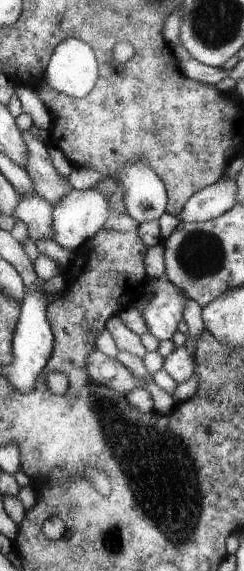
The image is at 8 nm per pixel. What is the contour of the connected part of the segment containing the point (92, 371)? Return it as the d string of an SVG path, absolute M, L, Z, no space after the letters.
M94 349L88 356L86 356L86 374L90 376L92 382L101 384L114 390L125 394L142 386L142 378L134 376L128 368L124 368L115 358L108 358L104 353Z

